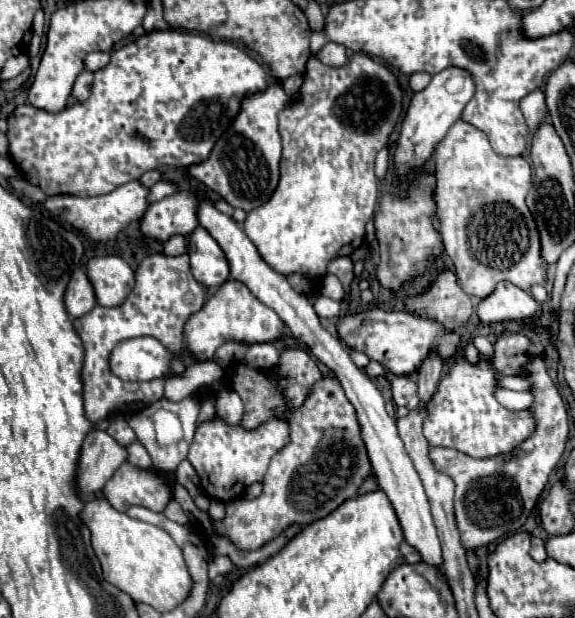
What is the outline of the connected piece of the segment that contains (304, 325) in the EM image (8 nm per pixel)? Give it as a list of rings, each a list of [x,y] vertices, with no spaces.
[[[202,202],[200,210],[198,210],[198,220],[200,220],[200,226],[204,226],[210,232],[210,236],[224,250],[224,254],[228,258],[228,264],[230,264],[230,278],[244,282],[250,288],[250,292],[262,304],[276,310],[276,314],[286,322],[286,326],[294,334],[294,338],[304,342],[312,350],[312,354],[324,366],[328,366],[332,370],[332,374],[340,380],[348,400],[354,404],[354,408],[358,412],[362,438],[364,438],[364,444],[368,448],[368,456],[370,456],[372,470],[374,470],[374,476],[378,480],[378,486],[388,494],[388,498],[390,498],[390,502],[392,502],[392,506],[394,506],[394,510],[400,518],[406,542],[412,544],[422,554],[422,562],[432,564],[432,566],[442,566],[440,540],[438,540],[438,534],[436,534],[436,526],[434,526],[434,520],[432,520],[432,514],[430,514],[430,504],[428,504],[422,480],[420,480],[420,476],[418,476],[418,472],[412,464],[412,458],[408,456],[408,452],[404,448],[402,438],[398,436],[396,420],[390,418],[386,408],[384,408],[384,398],[378,392],[378,388],[370,382],[366,372],[350,360],[350,356],[344,350],[344,346],[340,344],[340,340],[334,338],[330,332],[326,332],[320,326],[320,320],[314,312],[312,302],[304,294],[294,292],[294,288],[288,284],[288,280],[282,274],[274,272],[262,260],[256,246],[250,242],[250,238],[244,234],[244,230],[236,226],[236,222],[230,216],[218,212],[212,202]]]

